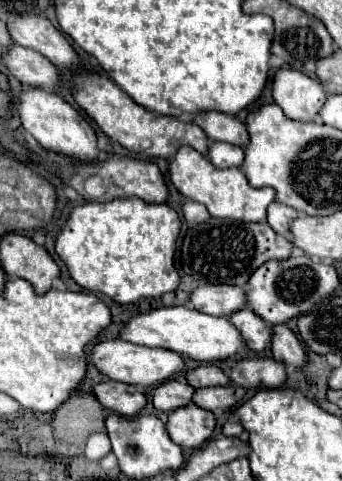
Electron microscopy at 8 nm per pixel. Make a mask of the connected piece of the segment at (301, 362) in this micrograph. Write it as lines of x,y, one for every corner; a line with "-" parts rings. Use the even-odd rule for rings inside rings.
274,325
272,327
272,357
278,363
290,365
294,369
302,369
310,359
306,355
306,349
302,347
302,341
298,341
296,333
290,331
286,325

